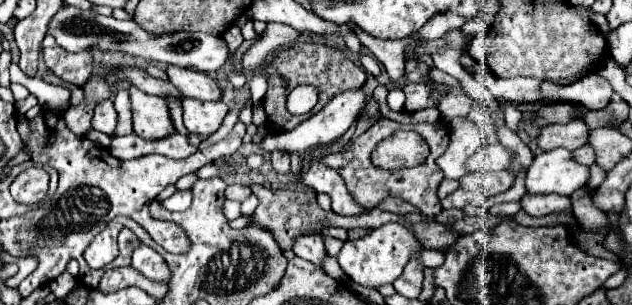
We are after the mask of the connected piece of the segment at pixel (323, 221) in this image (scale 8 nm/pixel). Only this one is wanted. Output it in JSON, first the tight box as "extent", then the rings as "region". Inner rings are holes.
{"extent":[252,185,398,251],"region":[[[252,185],[252,193],[258,195],[260,205],[252,215],[252,225],[258,225],[266,231],[272,233],[272,237],[276,239],[276,243],[280,245],[282,251],[292,249],[294,237],[302,235],[302,233],[320,233],[320,227],[328,227],[328,225],[342,225],[344,229],[354,229],[354,227],[368,227],[368,229],[378,229],[386,223],[392,223],[392,219],[398,219],[398,215],[392,213],[384,213],[382,209],[372,209],[366,211],[362,217],[340,217],[332,211],[324,211],[318,207],[316,203],[316,193],[314,191],[292,191],[292,189],[266,189],[260,185]],[[304,225],[318,225],[318,229],[304,229]]]}

